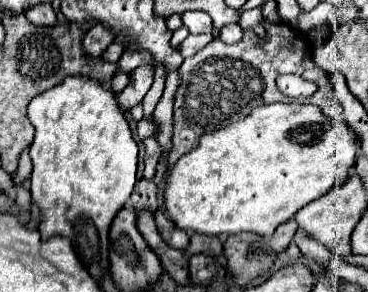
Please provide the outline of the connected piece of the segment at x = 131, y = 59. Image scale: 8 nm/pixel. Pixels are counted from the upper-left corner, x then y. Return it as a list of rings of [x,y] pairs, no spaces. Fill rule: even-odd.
[[[125,51],[123,53],[123,57],[119,59],[119,71],[125,71],[125,73],[129,73],[129,71],[133,71],[133,69],[137,69],[139,65],[147,65],[151,61],[151,57],[147,55],[147,53],[137,53],[137,51]]]

